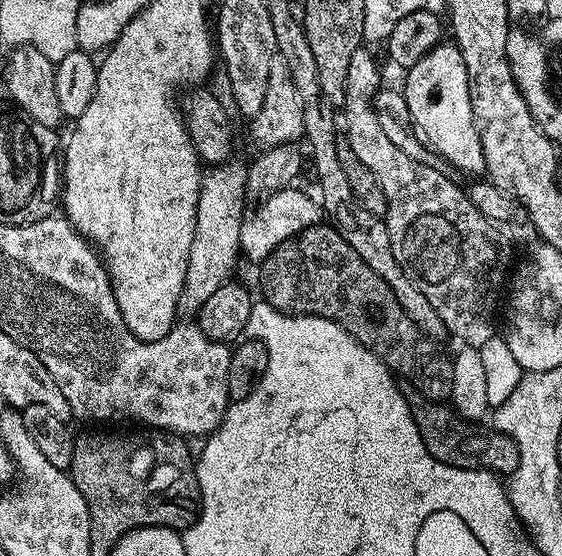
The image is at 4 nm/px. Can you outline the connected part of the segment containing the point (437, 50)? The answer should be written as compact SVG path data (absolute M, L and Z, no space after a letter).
M434 46L406 74L407 79L401 83L401 89L405 104L409 104L409 116L416 130L448 167L452 166L463 174L475 174L471 176L482 175L487 169L485 152L481 148L479 129L475 126L469 100L469 76L465 72L465 60L461 60L458 46Z

